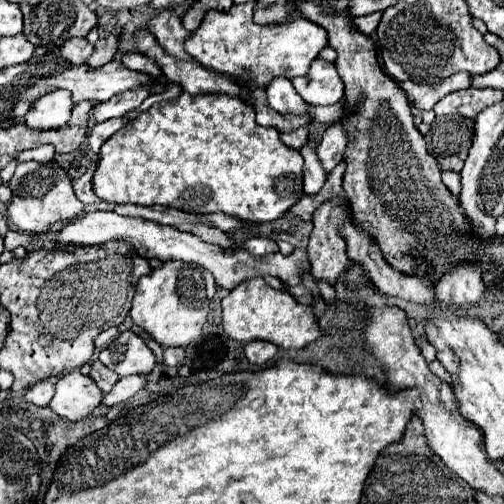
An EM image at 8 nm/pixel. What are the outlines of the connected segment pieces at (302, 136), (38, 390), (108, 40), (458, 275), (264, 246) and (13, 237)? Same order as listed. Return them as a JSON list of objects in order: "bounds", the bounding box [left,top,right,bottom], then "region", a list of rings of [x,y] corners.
[{"bounds":[281,129,309,151],"region":[[[295,129],[291,133],[281,133],[281,141],[291,149],[301,151],[305,147],[305,143],[309,141],[309,133],[307,133],[307,129]]]},{"bounds":[25,381,55,407],"region":[[[41,381],[25,391],[25,399],[37,407],[47,407],[53,393],[55,393],[55,385],[51,381]]]},{"bounds":[87,35,119,67],"region":[[[109,35],[105,39],[99,39],[97,45],[95,45],[95,51],[93,55],[89,57],[87,65],[89,67],[99,67],[99,65],[105,65],[109,61],[113,61],[119,53],[119,37],[115,35]]]},{"bounds":[435,263,485,305],"region":[[[465,263],[453,267],[449,273],[443,273],[443,277],[437,281],[435,295],[441,301],[441,305],[465,305],[465,303],[477,303],[483,299],[485,281],[483,281],[483,267],[477,263]]]},{"bounds":[245,237,279,255],"region":[[[253,237],[245,243],[245,249],[251,253],[251,255],[271,255],[271,253],[277,253],[279,247],[273,239],[265,239],[265,237]]]},{"bounds":[5,231,37,251],"region":[[[9,231],[7,237],[5,237],[5,249],[9,249],[9,251],[13,251],[15,247],[29,249],[29,243],[33,245],[35,239],[37,239],[37,235],[25,235],[25,233],[19,233],[19,231]]]}]

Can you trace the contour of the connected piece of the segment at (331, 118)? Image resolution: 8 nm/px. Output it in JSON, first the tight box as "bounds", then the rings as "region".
{"bounds":[309,101,343,123],"region":[[[343,101],[331,107],[309,107],[309,115],[319,123],[337,123],[343,119]]]}

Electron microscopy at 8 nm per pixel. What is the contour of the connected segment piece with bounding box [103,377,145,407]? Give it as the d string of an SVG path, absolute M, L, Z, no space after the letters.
M123 377L119 379L113 389L103 397L103 407L113 407L121 401L127 401L129 397L133 397L139 389L143 389L145 385L145 377Z

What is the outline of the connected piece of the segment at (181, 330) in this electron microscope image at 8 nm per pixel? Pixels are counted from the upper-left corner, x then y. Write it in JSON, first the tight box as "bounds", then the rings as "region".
{"bounds":[131,261,217,347],"region":[[[167,261],[163,267],[153,269],[137,283],[137,293],[131,305],[131,319],[161,347],[187,347],[203,337],[203,325],[211,309],[217,285],[201,265],[185,261]]]}

